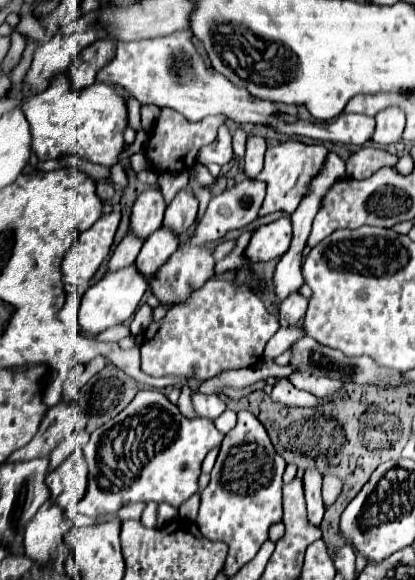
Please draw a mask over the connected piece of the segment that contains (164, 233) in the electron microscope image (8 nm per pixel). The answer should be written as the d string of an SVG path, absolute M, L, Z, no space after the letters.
M162 226L146 238L136 258L136 266L142 270L142 274L152 276L178 250L178 246L180 246L178 236L170 228Z

